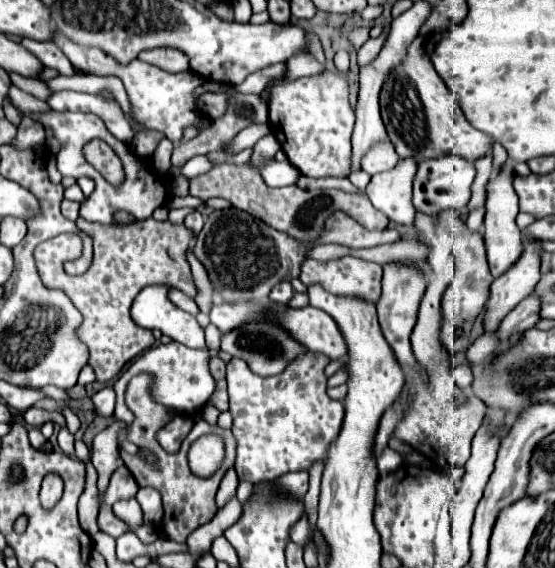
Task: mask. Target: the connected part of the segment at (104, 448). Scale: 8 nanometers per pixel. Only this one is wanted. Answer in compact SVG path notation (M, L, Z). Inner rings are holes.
M113 421L107 429L103 429L95 441L93 441L93 447L91 447L91 457L93 457L93 465L99 473L99 481L97 481L97 487L99 487L99 495L103 497L105 489L107 489L107 483L109 483L109 477L111 477L111 471L117 469L117 465L121 467L121 457L119 457L119 451L117 451L117 433L123 429L123 423L119 421Z

